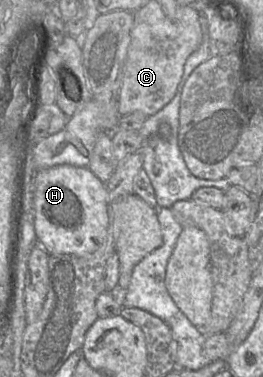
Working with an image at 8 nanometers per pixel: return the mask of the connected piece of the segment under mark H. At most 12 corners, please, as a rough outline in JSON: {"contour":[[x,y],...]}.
{"contour":[[88,167],[40,170],[35,234],[50,255],[90,255],[110,223]]}

